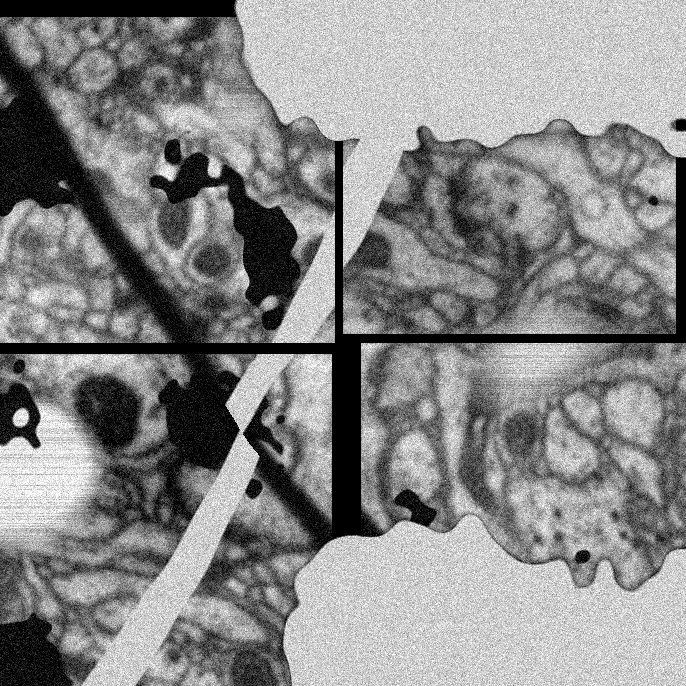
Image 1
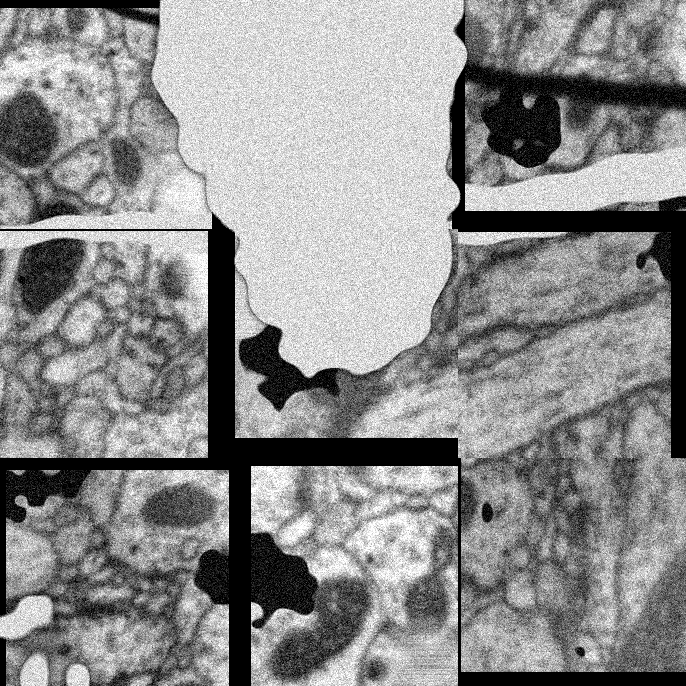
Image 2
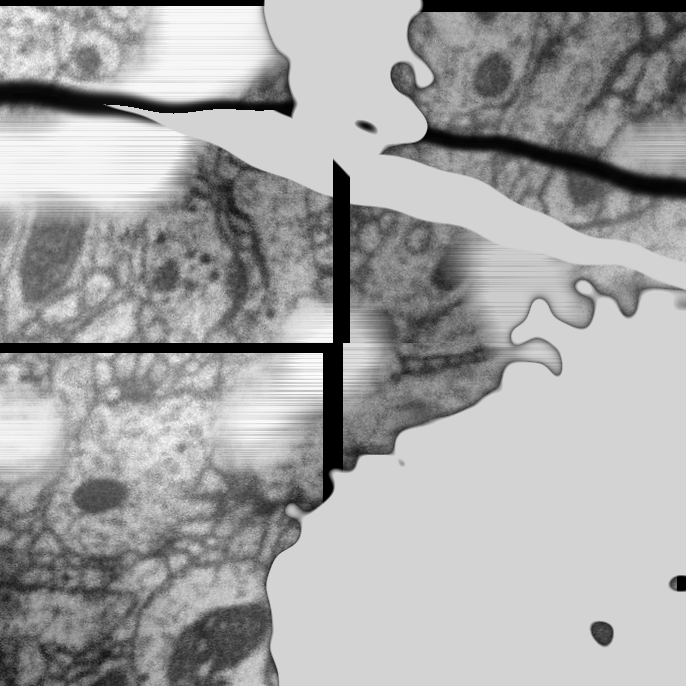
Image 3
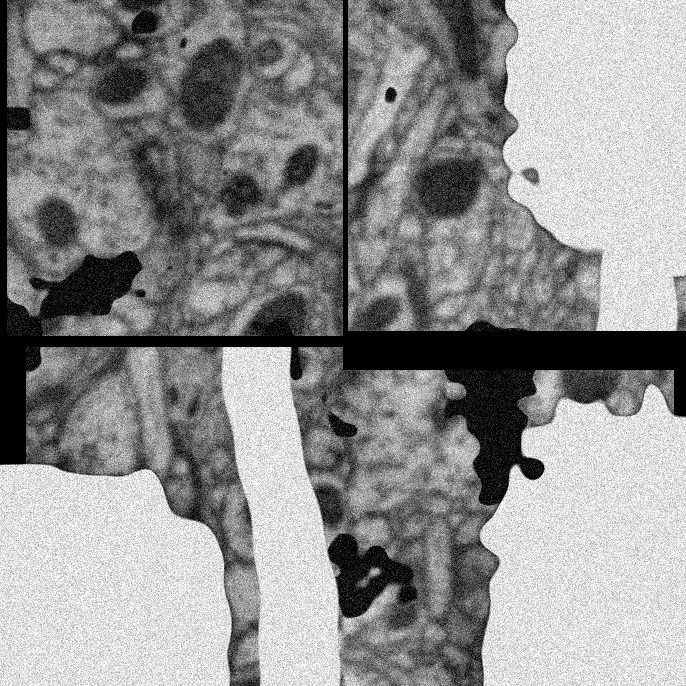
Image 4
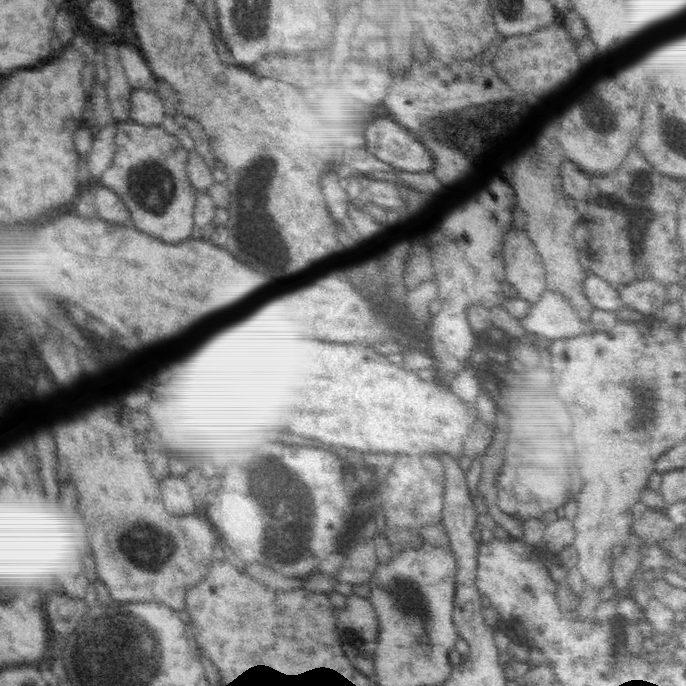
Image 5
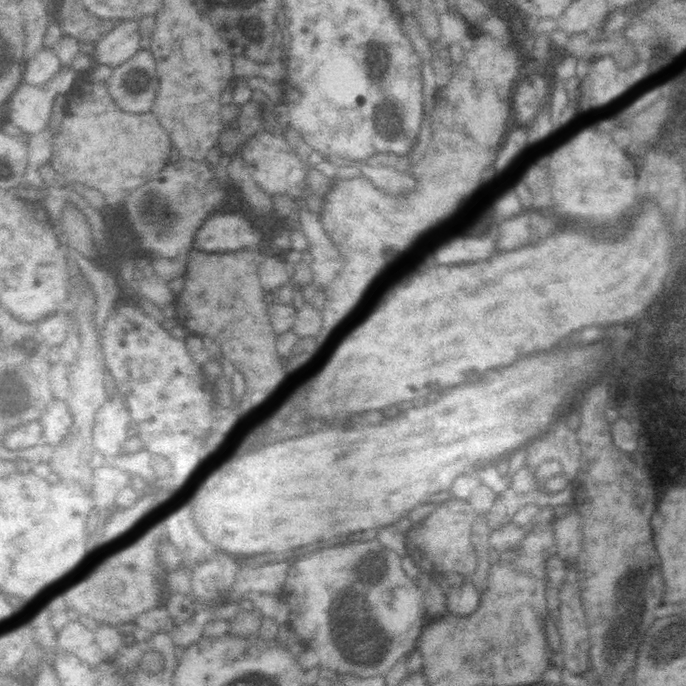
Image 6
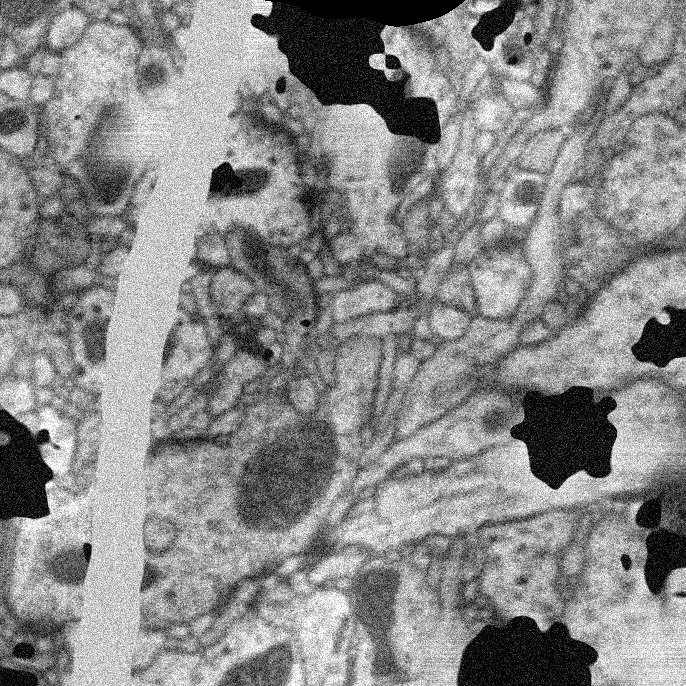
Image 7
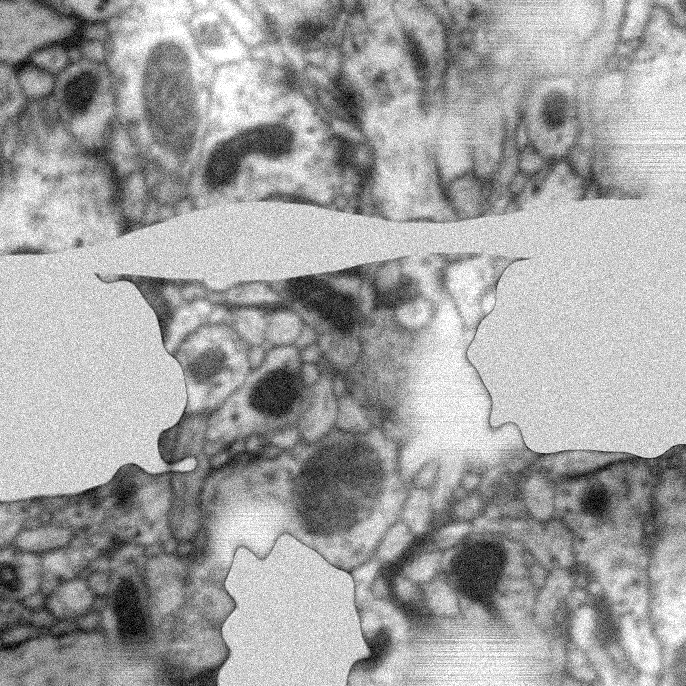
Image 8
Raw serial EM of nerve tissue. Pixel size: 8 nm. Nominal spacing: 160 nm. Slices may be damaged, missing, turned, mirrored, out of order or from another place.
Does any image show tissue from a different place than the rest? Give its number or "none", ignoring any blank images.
1

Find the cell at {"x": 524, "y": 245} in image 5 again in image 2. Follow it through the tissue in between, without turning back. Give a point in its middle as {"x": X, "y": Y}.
{"x": 72, "y": 365}

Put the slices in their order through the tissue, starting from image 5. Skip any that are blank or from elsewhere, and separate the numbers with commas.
5, 6, 3, 2, 7, 8, 4

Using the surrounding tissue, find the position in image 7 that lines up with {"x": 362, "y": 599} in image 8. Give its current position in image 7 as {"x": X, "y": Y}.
{"x": 279, "y": 606}

